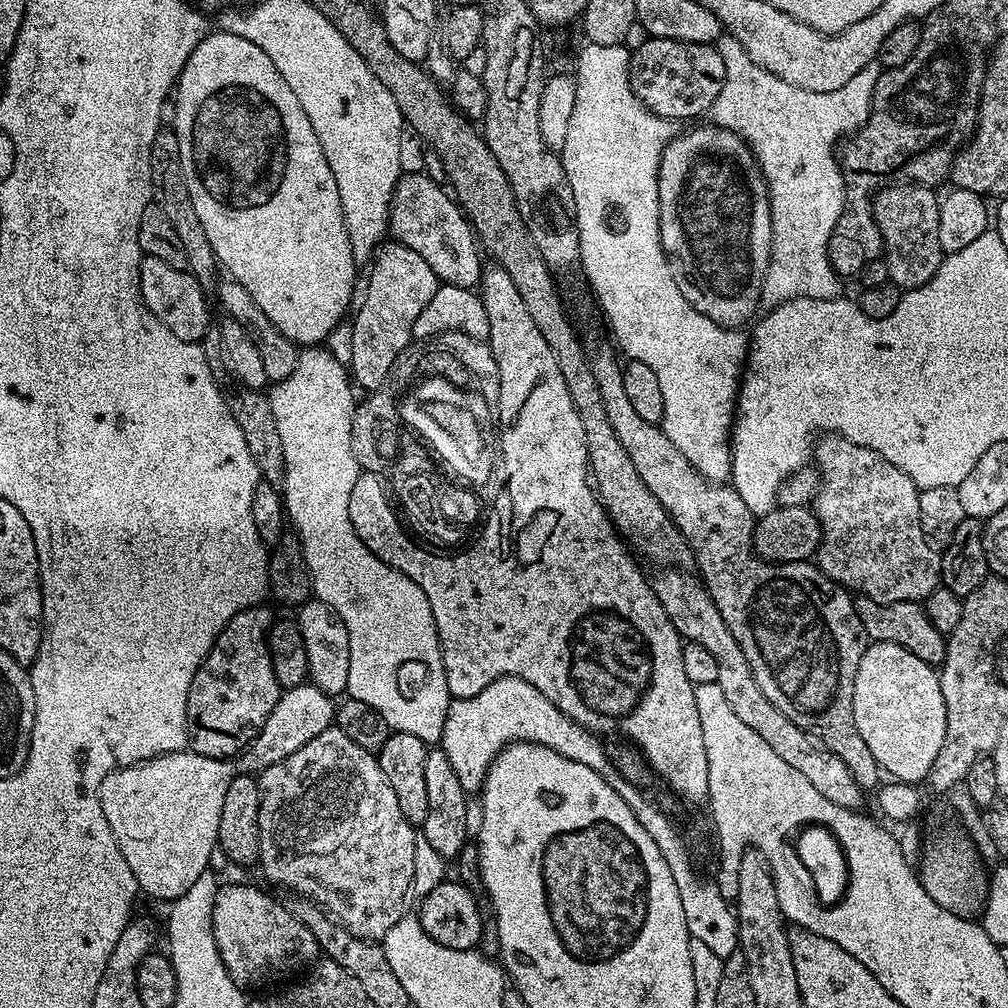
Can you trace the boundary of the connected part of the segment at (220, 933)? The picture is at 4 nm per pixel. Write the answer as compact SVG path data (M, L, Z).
M228 884L217 887L212 915L212 933L218 946L218 954L234 982L241 986L247 984L264 984L275 976L284 976L287 972L299 973L307 969L321 955L314 934L294 914L284 908L283 903L272 896L267 896L260 888L252 884Z

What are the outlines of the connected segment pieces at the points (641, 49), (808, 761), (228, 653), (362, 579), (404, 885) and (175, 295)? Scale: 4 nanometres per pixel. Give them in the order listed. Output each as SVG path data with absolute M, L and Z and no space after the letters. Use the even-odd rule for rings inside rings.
M644 38L637 48L631 49L629 58L629 84L631 95L648 111L663 120L692 120L709 111L722 90L726 78L726 62L711 44L695 44L670 38Z
M660 570L657 572L660 573L656 577L653 575L650 580L654 594L662 602L662 608L666 610L670 622L681 637L685 641L700 644L714 654L714 658L718 662L718 678L715 684L722 686L722 694L726 694L726 702L730 704L730 710L734 710L734 714L738 714L738 719L746 722L746 726L754 729L762 738L762 742L766 742L766 746L770 746L770 750L774 750L774 754L778 754L782 758L782 762L794 766L794 770L798 770L798 774L805 776L818 790L818 794L822 794L822 798L828 798L830 802L834 802L834 806L842 806L847 810L859 809L862 789L850 774L846 762L842 762L842 758L838 758L838 754L834 754L829 748L824 747L817 736L812 736L806 730L802 730L802 726L794 726L794 722L790 722L790 718L786 718L786 714L782 714L782 710L778 710L778 706L774 706L774 702L770 702L770 698L766 698L766 694L762 694L762 690L758 686L758 678L754 678L754 670L750 670L750 662L746 662L746 654L742 654L742 646L738 646L738 642L734 638L734 634L730 634L726 622L722 622L722 614L718 614L718 606L714 606L712 596L703 583L688 570Z
M268 606L247 608L238 613L218 634L214 646L206 654L200 668L194 674L188 691L188 742L191 751L210 758L228 760L235 752L249 747L262 730L266 718L278 702L282 689L274 678L274 666L270 662L267 631L274 623L274 615Z
M308 346L297 355L294 370L285 380L275 381L271 385L272 392L267 393L270 406L274 410L274 422L278 422L278 438L282 438L282 454L284 455L284 479L282 481L282 495L284 498L284 510L287 519L296 527L295 539L300 541L300 553L304 555L304 561L308 567L308 573L312 579L312 591L315 599L320 600L326 606L335 610L336 616L346 626L346 634L350 638L350 678L346 689L347 695L358 702L366 702L366 706L374 706L378 714L388 723L392 732L405 732L414 734L414 738L422 738L422 742L429 746L436 746L443 738L443 723L446 722L447 708L450 701L448 687L446 686L446 670L440 653L440 639L436 633L434 614L430 610L430 602L426 602L426 594L406 574L391 568L386 562L382 562L366 545L358 538L354 526L350 522L350 506L354 503L352 491L354 482L358 482L361 469L354 458L354 450L350 446L350 430L352 419L356 409L357 397L352 397L353 381L350 372L345 365L338 363L331 352L324 346Z
M328 727L317 737L312 738L301 749L295 750L294 754L282 758L276 765L265 767L259 773L260 781L260 859L258 868L264 871L264 876L272 884L281 884L289 888L289 893L297 896L310 898L320 905L332 919L338 921L350 934L354 934L363 940L383 941L385 934L406 915L404 903L412 892L412 879L414 878L414 846L418 839L417 829L406 818L402 818L402 809L398 806L398 798L394 794L394 786L382 774L382 766L379 759L373 753L362 750L358 742L350 742L346 734L338 727Z
M144 256L140 261L140 299L155 316L169 328L172 333L183 340L200 342L207 334L210 327L208 321L208 300L204 297L205 287L192 276L191 272L175 264L162 262L162 258Z

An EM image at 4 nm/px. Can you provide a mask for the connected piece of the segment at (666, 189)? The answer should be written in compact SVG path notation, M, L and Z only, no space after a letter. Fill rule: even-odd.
M707 126L677 135L664 148L658 170L660 241L670 274L682 290L682 298L706 318L724 328L740 328L757 315L760 291L772 253L772 211L768 184L751 148L730 130Z

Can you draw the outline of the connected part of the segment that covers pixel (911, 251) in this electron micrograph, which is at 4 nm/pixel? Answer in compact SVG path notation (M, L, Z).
M892 182L879 189L871 201L872 213L876 219L876 225L884 235L884 251L882 258L888 264L888 278L901 290L920 288L938 270L938 266L944 261L945 252L942 250L942 242L938 242L938 210L941 197L935 196L933 189L926 184L914 184L911 182Z

